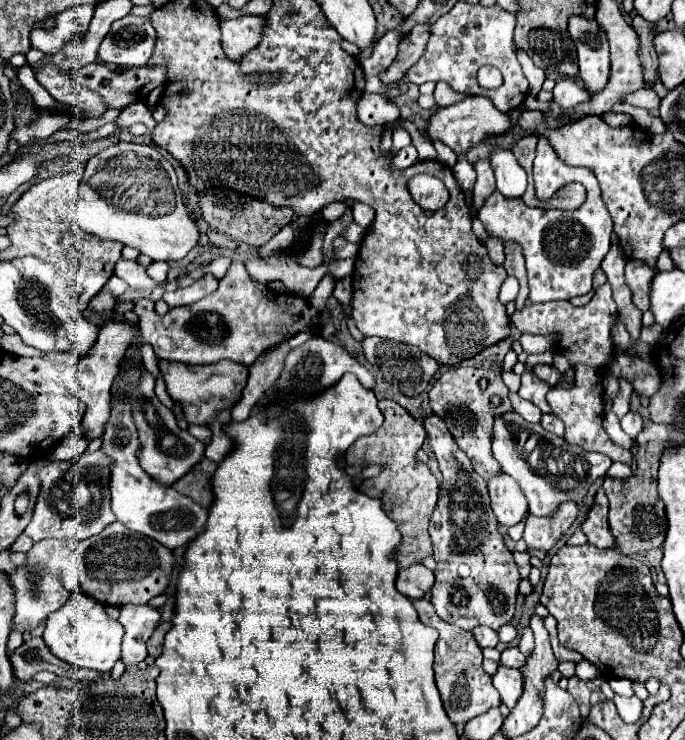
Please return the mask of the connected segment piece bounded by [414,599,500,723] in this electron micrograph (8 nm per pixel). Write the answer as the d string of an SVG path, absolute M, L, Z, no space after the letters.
M416 599L414 607L418 611L420 621L438 629L440 633L436 641L434 673L436 673L436 685L442 695L442 703L450 721L466 723L490 709L496 709L500 705L500 695L496 693L492 685L492 677L482 669L482 649L476 645L476 639L472 637L472 633L456 629L454 625L448 625L446 621L442 621L432 609L432 603L426 599Z

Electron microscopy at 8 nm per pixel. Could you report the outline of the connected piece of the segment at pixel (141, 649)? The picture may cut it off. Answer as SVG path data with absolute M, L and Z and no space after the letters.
M124 605L120 607L118 621L124 625L124 641L122 641L122 663L138 665L146 659L146 641L156 629L160 621L158 609L150 605Z

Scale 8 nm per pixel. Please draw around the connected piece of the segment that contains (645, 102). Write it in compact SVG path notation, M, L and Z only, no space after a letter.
M638 89L626 97L626 103L634 107L644 107L644 109L656 109L656 105L660 103L660 97L656 95L654 89Z

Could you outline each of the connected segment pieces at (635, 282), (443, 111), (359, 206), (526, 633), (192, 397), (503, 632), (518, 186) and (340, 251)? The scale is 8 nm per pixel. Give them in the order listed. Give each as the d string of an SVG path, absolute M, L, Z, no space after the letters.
M628 261L626 263L626 285L632 291L632 303L640 309L648 309L648 281L654 277L654 269L648 269L642 261Z
M468 97L464 101L452 105L452 107L440 107L426 125L426 135L430 141L442 141L448 145L464 161L464 155L473 145L486 139L489 135L497 136L508 132L512 127L508 112L501 112L492 105L492 101L486 97Z
M356 201L356 203L352 205L352 211L354 211L354 221L356 221L360 227L364 227L364 229L374 221L374 211L372 211L368 205L360 203L360 201Z
M520 627L520 645L518 647L524 655L528 655L534 649L534 637L532 637L530 627Z
M160 361L158 367L164 375L170 397L182 405L186 419L198 425L210 423L220 409L232 407L240 399L248 379L248 367L234 361L218 361L216 365L184 365Z
M508 623L508 625L502 625L502 627L498 629L498 637L500 637L500 641L502 641L502 643L512 645L512 643L514 643L514 639L518 637L518 631L516 631L516 627L514 627L512 623Z
M494 147L490 165L496 175L496 189L506 197L522 197L526 189L526 171L520 167L510 149Z
M338 237L334 241L334 251L336 251L336 259L346 259L346 257L354 257L358 253L358 245L350 243L344 237Z

